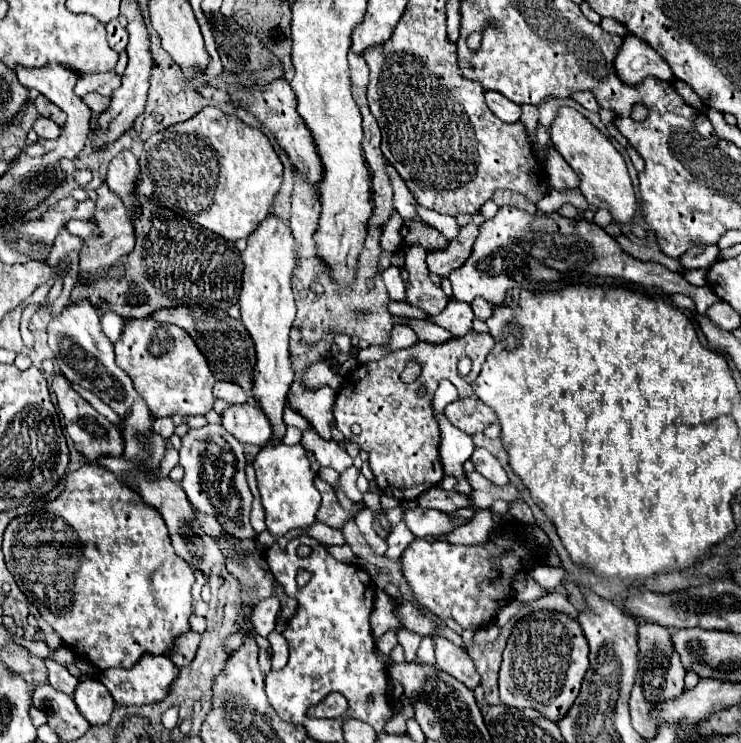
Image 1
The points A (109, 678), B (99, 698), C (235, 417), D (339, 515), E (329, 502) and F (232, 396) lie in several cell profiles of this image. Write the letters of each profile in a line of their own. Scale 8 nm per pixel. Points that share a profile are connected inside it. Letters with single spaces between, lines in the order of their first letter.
A
B
C
D E
F

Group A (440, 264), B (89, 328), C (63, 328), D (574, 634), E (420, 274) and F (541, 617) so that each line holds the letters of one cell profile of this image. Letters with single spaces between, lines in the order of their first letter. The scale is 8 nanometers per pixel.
A
B C
D F
E

